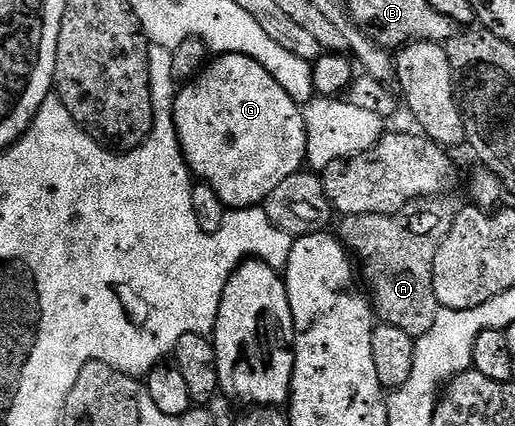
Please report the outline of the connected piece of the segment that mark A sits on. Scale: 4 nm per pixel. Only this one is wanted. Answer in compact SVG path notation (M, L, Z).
M445 198L414 200L393 214L347 216L340 222L340 239L354 257L361 256L376 319L382 324L399 326L411 337L422 336L435 326L438 303L433 271L435 254L453 225L455 208Z

